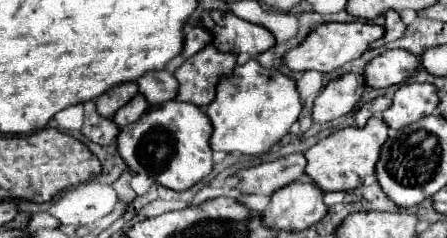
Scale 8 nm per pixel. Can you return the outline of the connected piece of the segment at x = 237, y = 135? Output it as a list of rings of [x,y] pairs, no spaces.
[[[250,59],[220,81],[216,99],[204,111],[214,125],[210,137],[210,147],[214,151],[260,155],[290,133],[290,127],[298,121],[302,111],[302,99],[292,77],[278,69],[264,69],[256,59]]]

